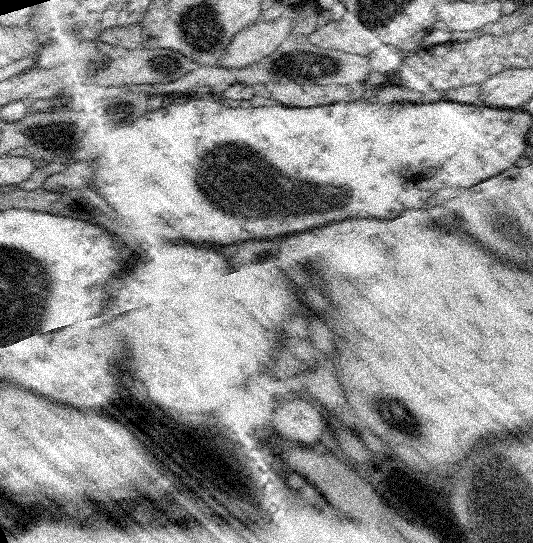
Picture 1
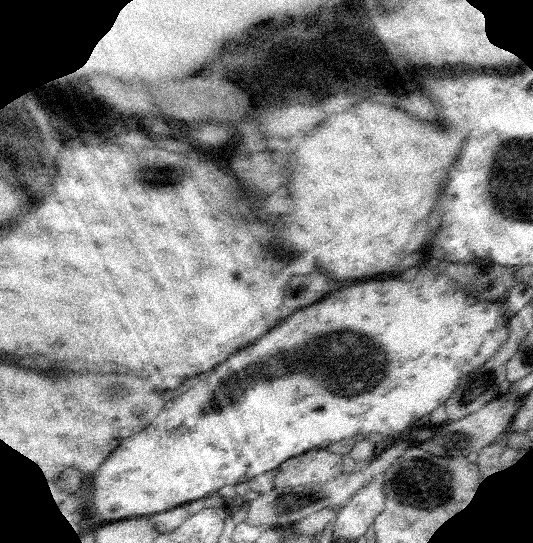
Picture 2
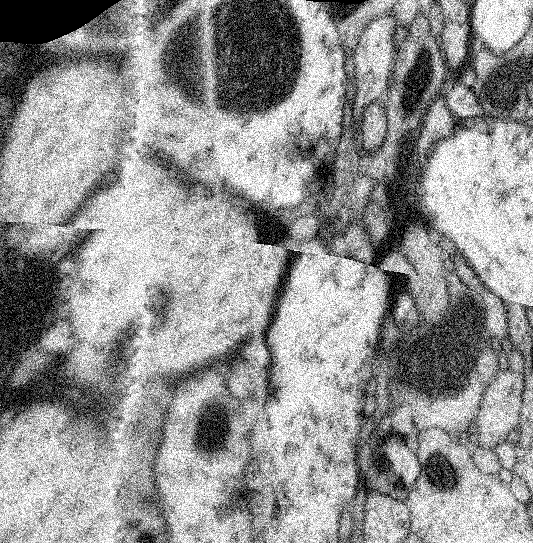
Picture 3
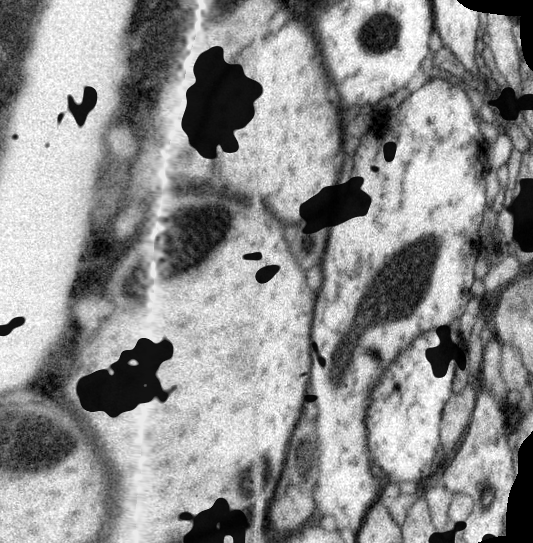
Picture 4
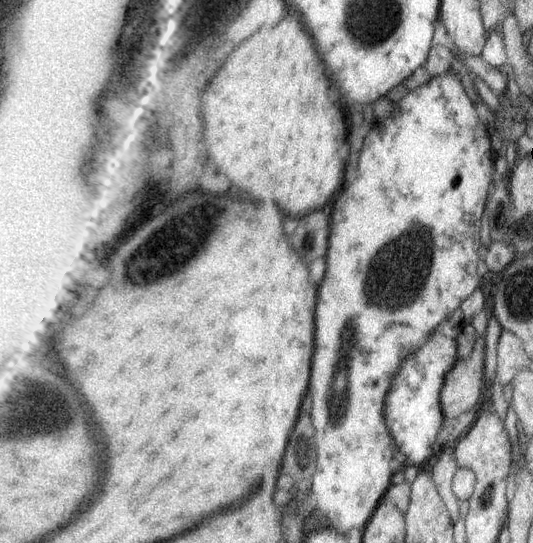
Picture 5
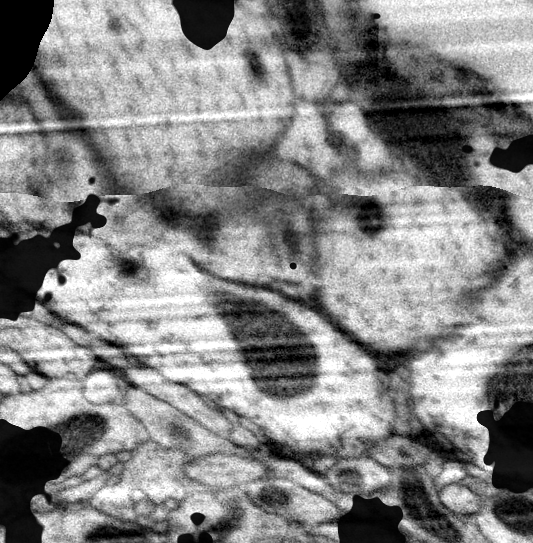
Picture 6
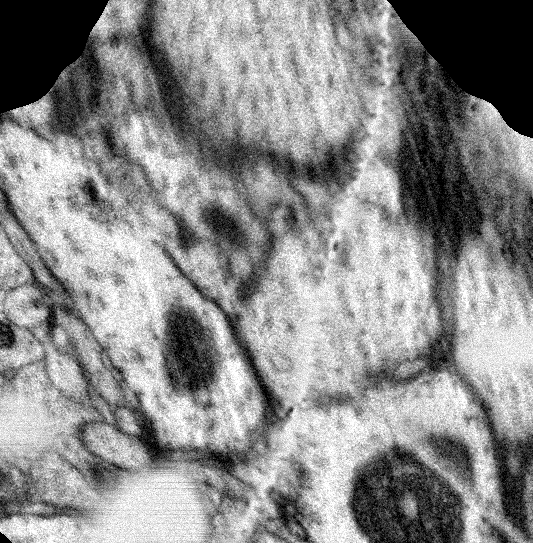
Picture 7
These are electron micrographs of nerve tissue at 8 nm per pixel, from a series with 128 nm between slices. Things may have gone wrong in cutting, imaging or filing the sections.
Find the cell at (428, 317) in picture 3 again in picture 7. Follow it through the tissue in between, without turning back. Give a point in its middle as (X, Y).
(129, 454)

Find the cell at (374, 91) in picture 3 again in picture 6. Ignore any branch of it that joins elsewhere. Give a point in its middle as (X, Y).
(527, 532)

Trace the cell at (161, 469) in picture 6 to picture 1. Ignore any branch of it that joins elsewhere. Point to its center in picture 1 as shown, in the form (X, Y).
(303, 10)

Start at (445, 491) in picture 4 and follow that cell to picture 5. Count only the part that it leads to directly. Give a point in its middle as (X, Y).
(444, 471)

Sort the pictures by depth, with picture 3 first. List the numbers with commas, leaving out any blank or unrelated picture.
3, 7, 6, 1, 2, 5, 4

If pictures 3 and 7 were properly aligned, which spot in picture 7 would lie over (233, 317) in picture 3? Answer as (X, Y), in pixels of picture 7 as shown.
(260, 296)

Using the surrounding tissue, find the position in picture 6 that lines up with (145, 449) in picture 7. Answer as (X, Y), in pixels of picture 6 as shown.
(283, 448)

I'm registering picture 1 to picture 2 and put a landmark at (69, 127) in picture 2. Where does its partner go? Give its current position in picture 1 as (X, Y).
(432, 475)

